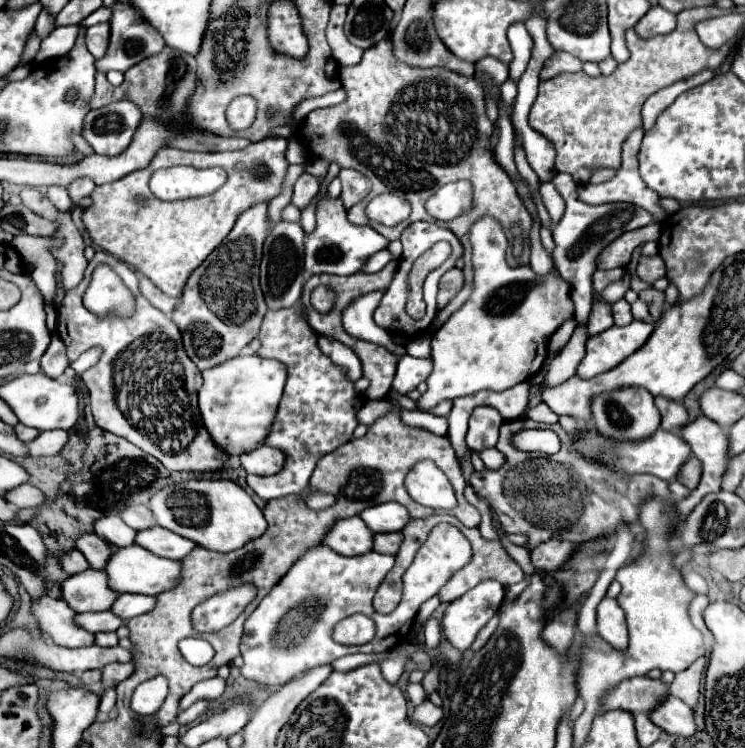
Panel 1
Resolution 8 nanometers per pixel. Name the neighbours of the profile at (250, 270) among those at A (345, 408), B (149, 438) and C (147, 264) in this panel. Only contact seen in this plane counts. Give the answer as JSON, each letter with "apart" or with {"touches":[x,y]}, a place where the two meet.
{"A":{"touches":[260,323]},"B":{"touches":[184,347]},"C":{"touches":[220,243]}}

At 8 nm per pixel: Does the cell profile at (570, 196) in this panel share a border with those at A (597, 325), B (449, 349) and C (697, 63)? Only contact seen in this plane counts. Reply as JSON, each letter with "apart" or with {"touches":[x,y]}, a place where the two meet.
{"A":{"touches":[589,308]},"B":{"touches":[570,290]},"C":{"touches":[569,175]}}

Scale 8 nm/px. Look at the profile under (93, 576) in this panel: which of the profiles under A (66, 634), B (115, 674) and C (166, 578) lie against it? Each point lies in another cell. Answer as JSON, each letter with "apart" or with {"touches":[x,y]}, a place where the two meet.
{"A":{"touches":[68,605]},"B":"apart","C":{"touches":[108,583]}}

